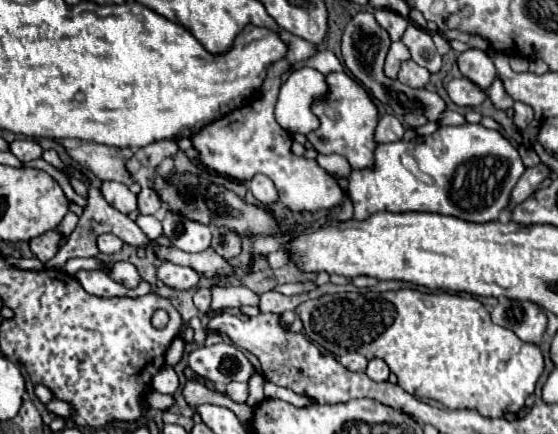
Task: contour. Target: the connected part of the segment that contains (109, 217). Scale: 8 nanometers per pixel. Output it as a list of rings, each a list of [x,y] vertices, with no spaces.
[[[89,187],[87,207],[85,207],[85,211],[83,211],[83,215],[81,215],[81,219],[79,219],[77,229],[69,235],[69,239],[65,241],[65,245],[57,251],[57,255],[55,255],[45,267],[47,267],[47,269],[61,269],[63,263],[65,263],[67,259],[71,259],[71,257],[95,257],[95,255],[99,253],[95,241],[97,241],[97,237],[99,237],[101,233],[115,233],[125,245],[131,245],[131,247],[149,247],[149,245],[153,245],[153,241],[135,225],[135,221],[131,221],[125,213],[117,211],[115,207],[111,207],[111,205],[103,199],[103,195],[101,195],[99,189]]]

